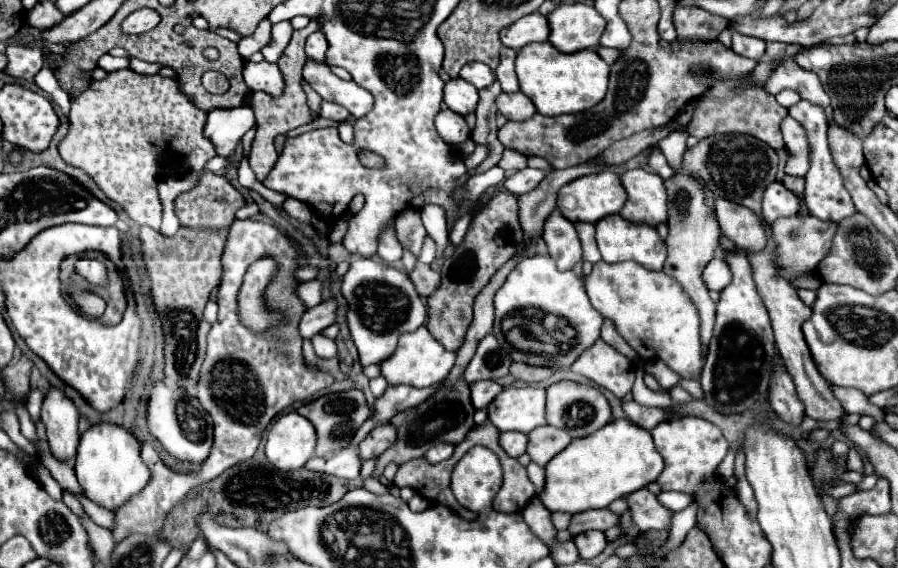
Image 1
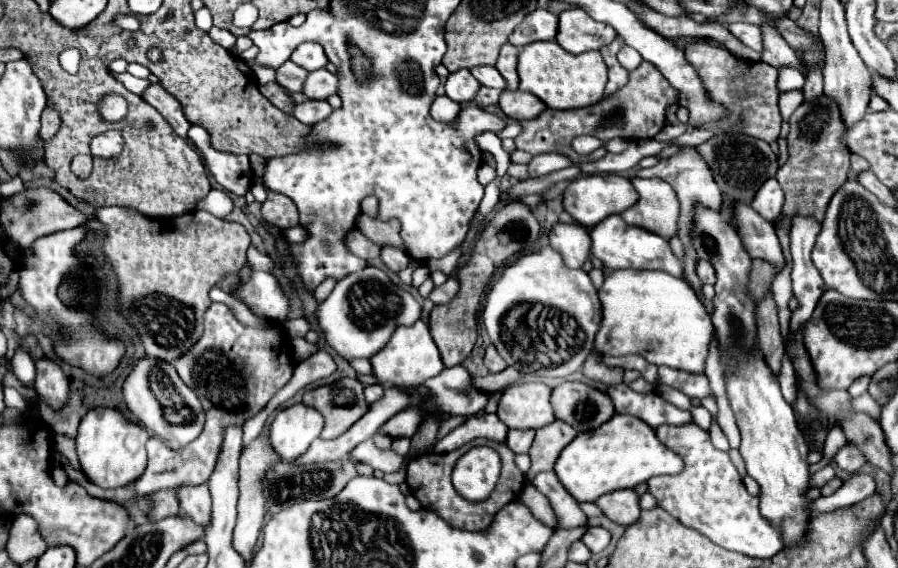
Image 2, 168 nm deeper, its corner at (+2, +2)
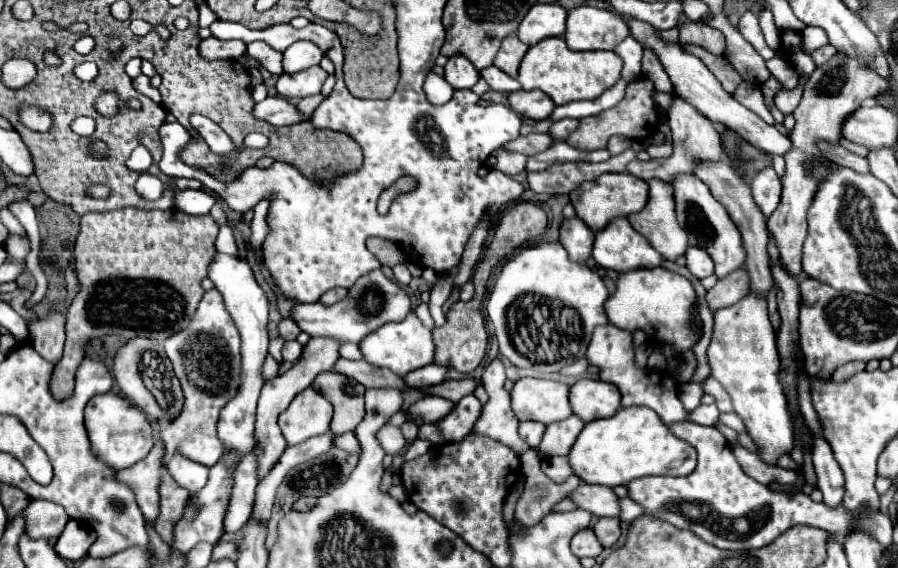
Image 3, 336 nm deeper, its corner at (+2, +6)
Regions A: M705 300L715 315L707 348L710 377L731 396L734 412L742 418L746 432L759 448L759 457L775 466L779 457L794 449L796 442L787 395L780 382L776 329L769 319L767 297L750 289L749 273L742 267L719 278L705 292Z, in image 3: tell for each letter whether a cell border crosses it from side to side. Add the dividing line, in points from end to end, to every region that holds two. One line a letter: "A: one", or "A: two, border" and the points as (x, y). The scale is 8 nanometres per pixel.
A: two, border (750, 289), (734, 303), (721, 307), (714, 312)

